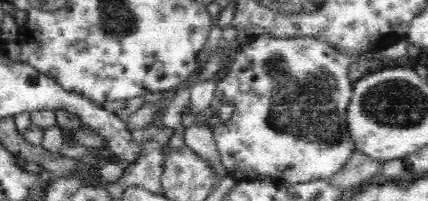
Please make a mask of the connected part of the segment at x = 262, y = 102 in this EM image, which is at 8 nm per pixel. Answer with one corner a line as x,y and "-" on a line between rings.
260,36
255,40
248,41
244,46
238,51
234,61
232,61
228,73
225,75
224,79
217,84
215,96
220,99
220,101
226,101
230,105
234,105
234,113
232,113
231,118
228,121
213,122
212,130
214,134
214,139
216,142
216,147
218,152
220,152
220,157
222,158
222,164
228,170
228,175
232,177
235,181
248,181
248,179
254,179
258,175
267,175
275,181
285,181
288,184
302,183
306,181
312,181
316,179
328,179
340,171
344,164
350,159
352,155
352,143
351,137
348,136
346,117
349,109
349,101
352,96
353,83
351,83
348,76
348,67
353,61
359,61
368,59
372,57
382,57
389,59
398,59
402,57
409,57
411,50
411,45
407,41
407,36
401,38
400,41
388,45
388,49
380,49
375,51
363,51
359,55
344,55
338,50
332,48
332,46
324,40
319,40
318,38
308,37
295,37
295,38
272,38
268,36

